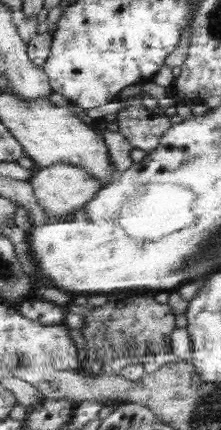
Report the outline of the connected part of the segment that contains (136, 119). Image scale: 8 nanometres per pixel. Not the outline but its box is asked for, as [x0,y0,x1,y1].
[117,103,173,153]

